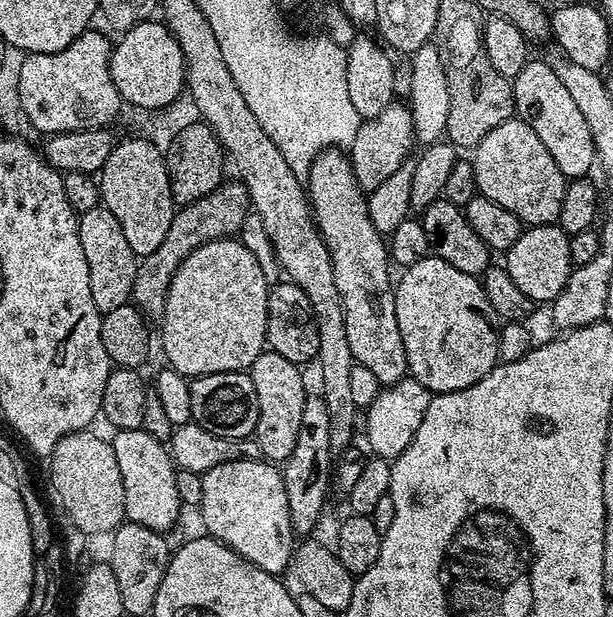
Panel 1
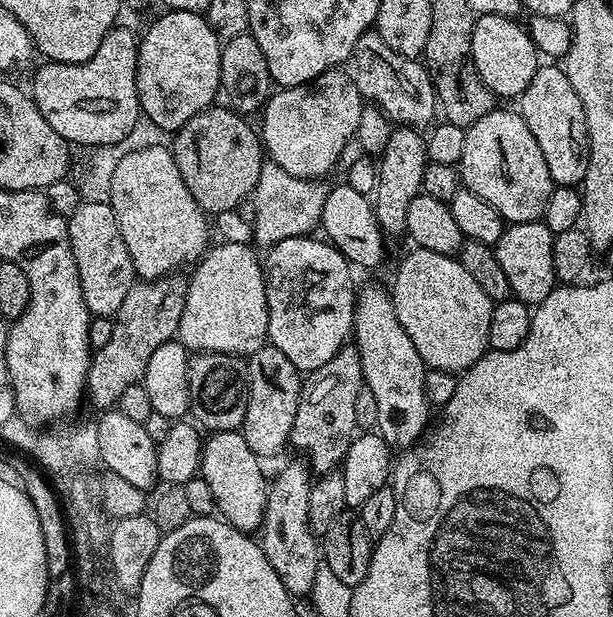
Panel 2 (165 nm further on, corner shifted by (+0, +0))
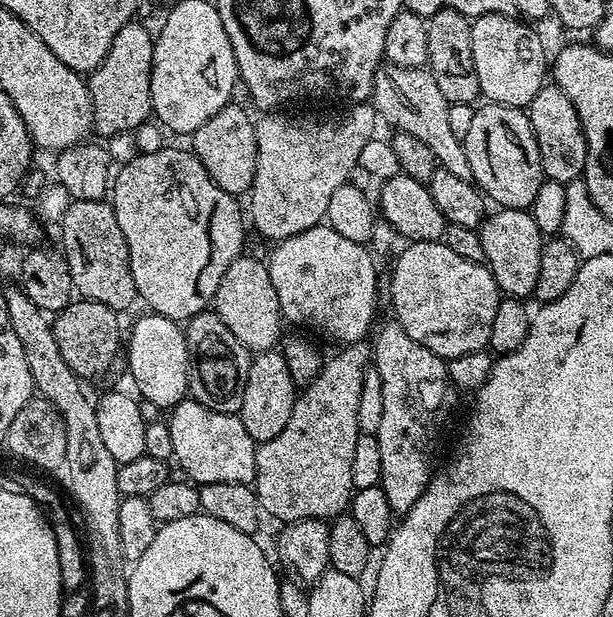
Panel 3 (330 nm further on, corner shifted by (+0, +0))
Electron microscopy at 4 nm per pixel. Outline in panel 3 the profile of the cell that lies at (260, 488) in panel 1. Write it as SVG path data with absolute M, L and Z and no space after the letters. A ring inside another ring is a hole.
M185 398L180 401L179 404L176 405L174 409L174 414L176 416L167 417L166 423L168 425L168 429L170 430L170 439L174 441L174 460L175 463L180 463L180 468L185 477L191 483L199 486L201 484L209 484L210 482L238 482L239 484L252 484L256 478L256 450L257 443L256 441L250 438L250 434L246 434L246 426L242 426L242 422L240 421L239 415L233 414L231 412L219 412L218 410L210 410L206 406L202 406L197 402L197 400L191 398Z

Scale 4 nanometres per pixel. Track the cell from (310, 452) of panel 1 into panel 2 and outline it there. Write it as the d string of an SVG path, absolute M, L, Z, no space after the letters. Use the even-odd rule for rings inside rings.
M303 459L290 461L276 477L273 475L268 485L264 522L258 529L258 543L266 554L266 562L274 566L274 574L282 578L282 586L286 586L286 590L293 598L311 597L314 578L317 577L318 568L322 563L322 544L310 526L310 490L313 479L313 473Z

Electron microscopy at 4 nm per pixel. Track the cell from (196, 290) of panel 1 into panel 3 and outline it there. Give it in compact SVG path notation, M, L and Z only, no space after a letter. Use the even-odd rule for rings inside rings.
M242 254L230 262L230 270L222 274L214 311L220 315L222 322L226 322L230 334L234 334L238 342L242 342L253 353L266 352L275 349L282 336L278 294L274 294L274 282L270 282L267 263L248 255Z

